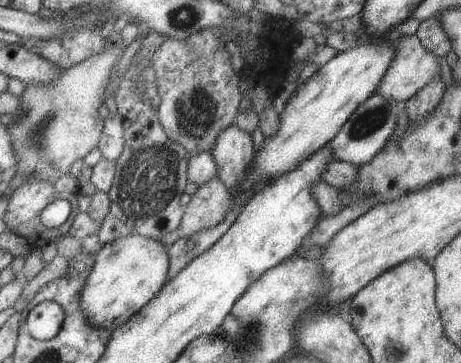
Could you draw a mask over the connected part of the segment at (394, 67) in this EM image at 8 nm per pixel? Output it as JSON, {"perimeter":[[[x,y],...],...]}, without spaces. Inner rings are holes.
{"perimeter":[[[416,34],[400,35],[395,39],[394,55],[376,86],[375,92],[392,101],[405,102],[411,95],[420,90],[425,83],[436,76],[440,78],[436,58],[422,47]]]}

